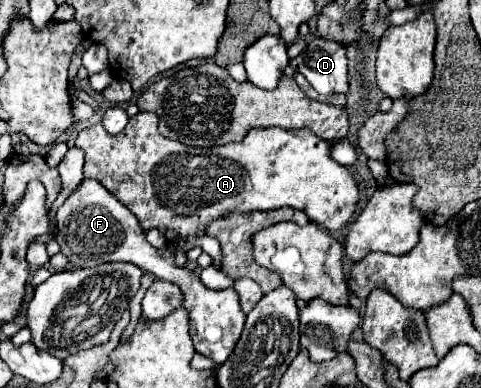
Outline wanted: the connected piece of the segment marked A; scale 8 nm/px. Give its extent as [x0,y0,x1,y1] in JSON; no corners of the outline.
[75,112,359,242]

